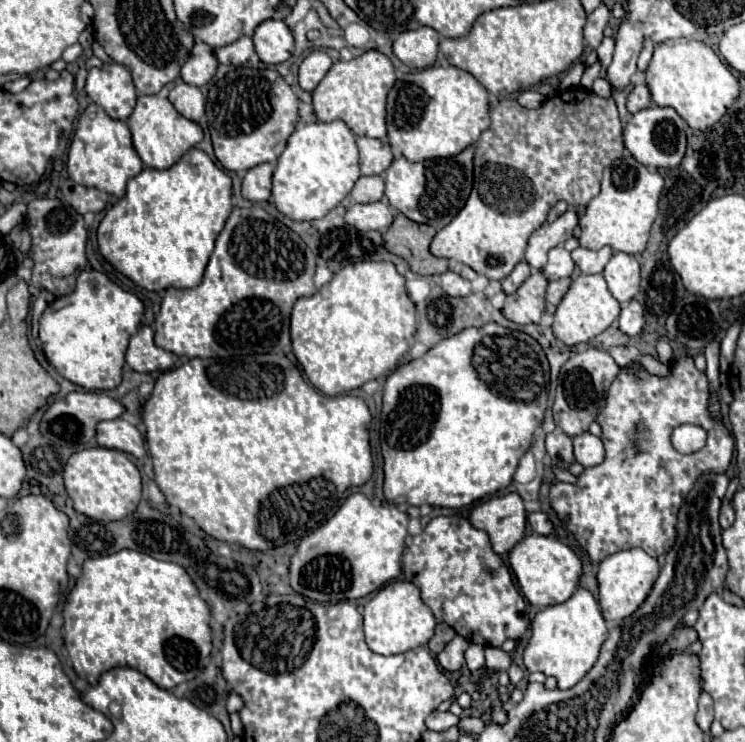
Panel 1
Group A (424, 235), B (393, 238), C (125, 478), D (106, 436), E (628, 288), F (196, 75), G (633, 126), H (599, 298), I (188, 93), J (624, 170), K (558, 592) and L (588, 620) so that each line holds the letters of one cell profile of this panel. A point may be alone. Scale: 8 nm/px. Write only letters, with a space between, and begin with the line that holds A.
A B
C
D
E
F
G
H
I
J
K
L

